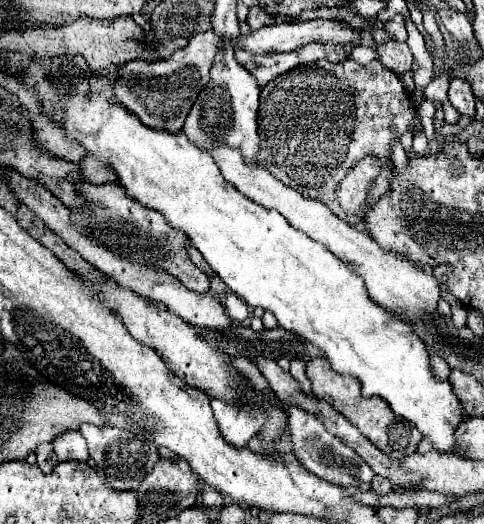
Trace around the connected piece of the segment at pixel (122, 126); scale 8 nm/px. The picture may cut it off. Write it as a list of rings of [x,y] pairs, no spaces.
[[[34,60],[24,64],[24,74],[18,76],[28,86],[36,90],[38,100],[52,110],[50,118],[60,122],[68,138],[80,142],[88,154],[104,160],[118,176],[128,196],[138,200],[142,206],[158,210],[164,214],[172,228],[188,234],[192,244],[202,252],[208,266],[224,280],[224,284],[242,298],[252,308],[264,308],[272,312],[278,326],[298,334],[300,338],[314,344],[324,352],[332,370],[340,374],[356,376],[362,384],[364,396],[384,398],[394,414],[412,422],[418,432],[434,446],[434,450],[452,454],[454,452],[454,432],[464,420],[462,402],[454,396],[448,380],[440,380],[430,370],[430,352],[422,338],[398,316],[392,316],[378,302],[374,302],[364,286],[364,280],[354,272],[352,264],[334,256],[322,244],[310,240],[304,232],[292,228],[286,218],[276,210],[266,210],[242,192],[238,192],[230,182],[224,180],[220,168],[208,156],[208,152],[198,150],[184,134],[170,134],[164,130],[152,130],[144,126],[134,114],[130,114],[122,104],[108,104],[104,96],[60,96],[50,88],[48,74]]]

